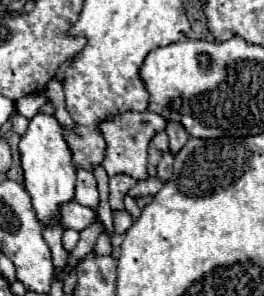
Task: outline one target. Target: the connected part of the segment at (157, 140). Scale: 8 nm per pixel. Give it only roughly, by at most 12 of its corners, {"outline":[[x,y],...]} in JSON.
{"outline":[[159,131],[149,143],[149,175],[169,151],[167,133]]}

